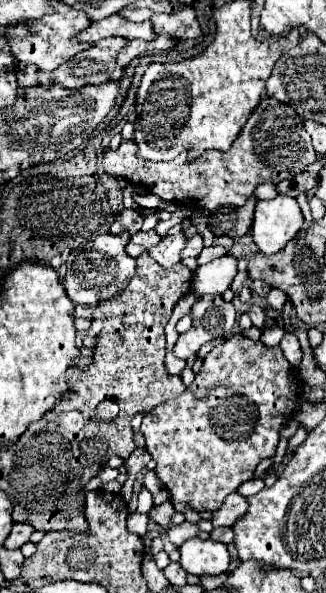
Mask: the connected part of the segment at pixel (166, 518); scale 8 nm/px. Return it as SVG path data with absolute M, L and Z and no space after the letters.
M168 500L162 502L160 506L152 506L150 512L148 512L150 520L154 520L156 524L160 524L162 528L168 528L170 526L170 516L172 514L174 514L174 506Z

